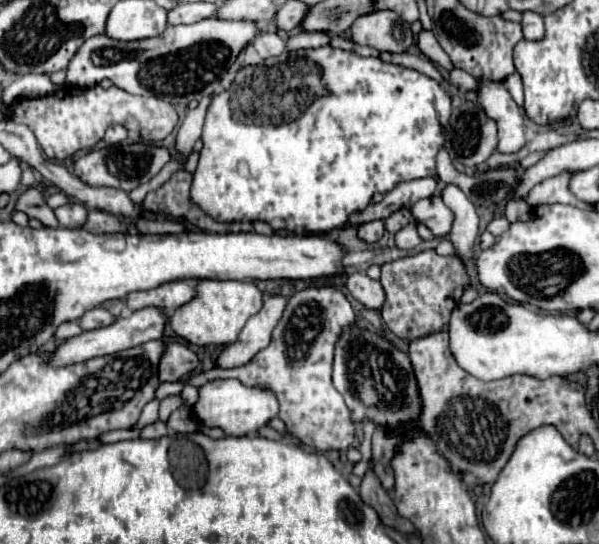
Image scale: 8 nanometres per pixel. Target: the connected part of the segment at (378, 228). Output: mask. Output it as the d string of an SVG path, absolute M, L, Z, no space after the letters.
M372 220L372 222L366 222L366 224L360 224L358 228L358 238L362 238L364 242L378 242L384 234L384 222L382 220Z

